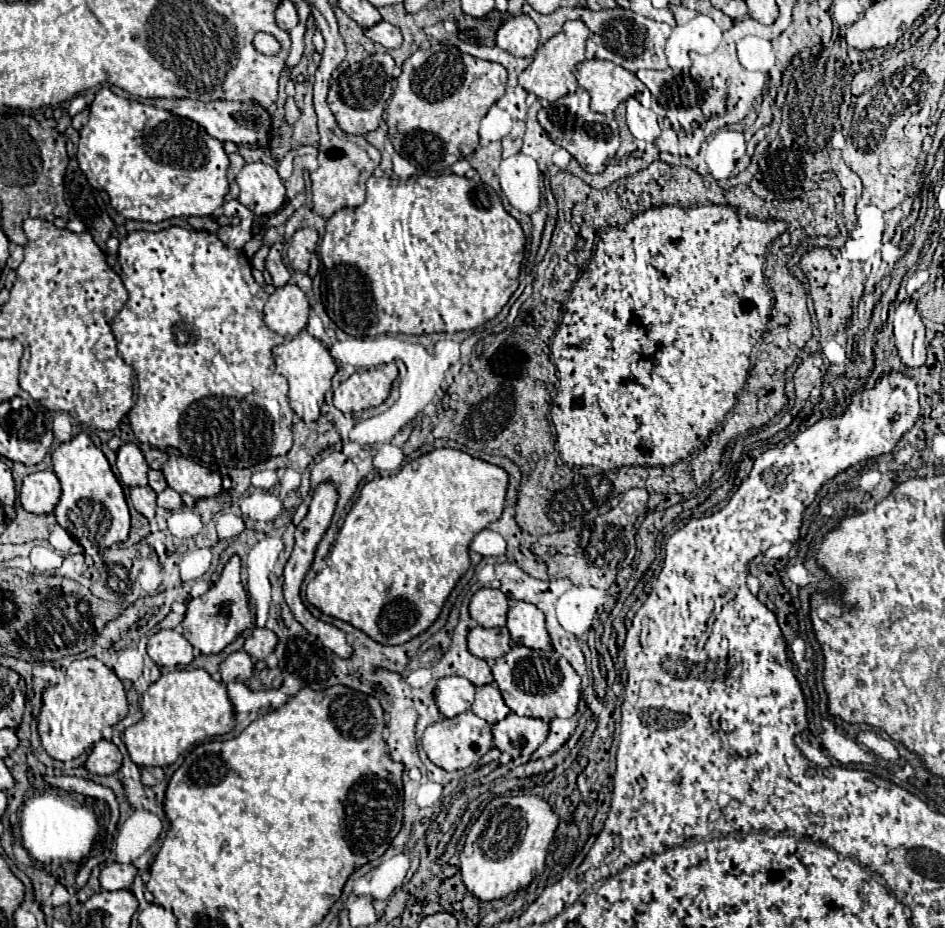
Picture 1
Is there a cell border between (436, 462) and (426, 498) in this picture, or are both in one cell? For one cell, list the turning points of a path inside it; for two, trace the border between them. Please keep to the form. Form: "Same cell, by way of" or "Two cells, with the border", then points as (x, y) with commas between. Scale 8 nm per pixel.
Same cell, by way of (419, 479)

